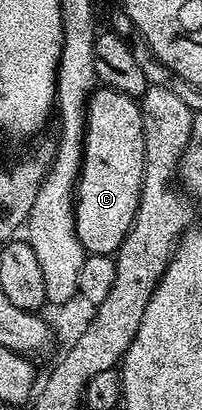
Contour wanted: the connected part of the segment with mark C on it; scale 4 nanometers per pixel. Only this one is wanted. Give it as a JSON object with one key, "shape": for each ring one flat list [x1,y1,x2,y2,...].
{"shape":[[100,87,89,96,84,162,74,190,76,234,85,254,115,254,136,218,144,178,144,132,137,98]]}

